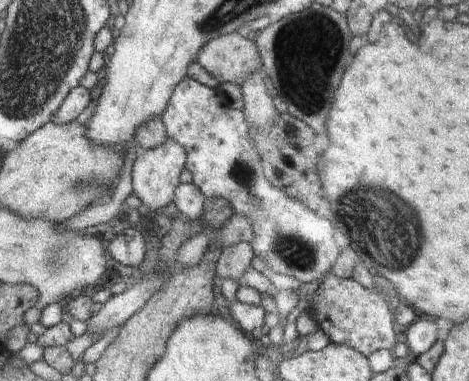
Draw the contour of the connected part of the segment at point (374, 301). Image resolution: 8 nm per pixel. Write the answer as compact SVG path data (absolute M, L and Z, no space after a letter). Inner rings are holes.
M329 273L313 286L313 293L312 305L305 306L305 309L330 342L348 345L360 351L367 359L370 353L378 349L392 351L396 345L396 331L392 323L394 317L388 309L388 303L378 291L374 291L374 287L366 289L353 278L341 279Z

